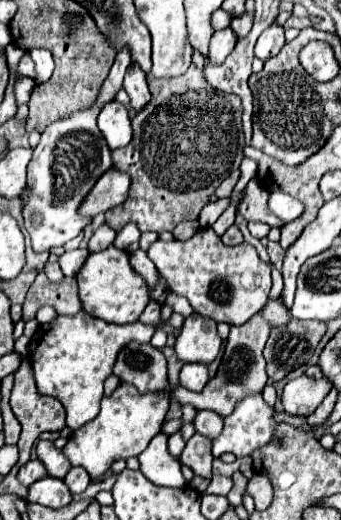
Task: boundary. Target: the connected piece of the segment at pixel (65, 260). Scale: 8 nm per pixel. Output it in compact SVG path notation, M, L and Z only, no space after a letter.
M74 249L74 251L66 251L64 255L60 255L58 263L60 263L64 275L74 277L78 273L78 269L84 265L86 257L88 257L88 249Z

